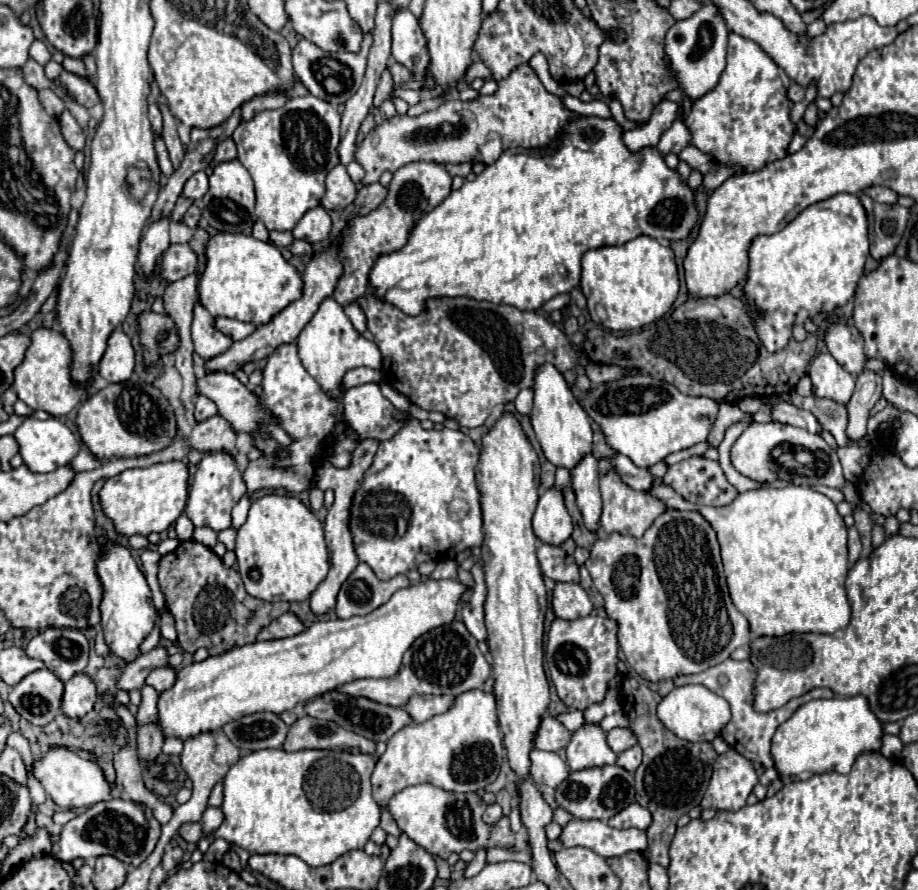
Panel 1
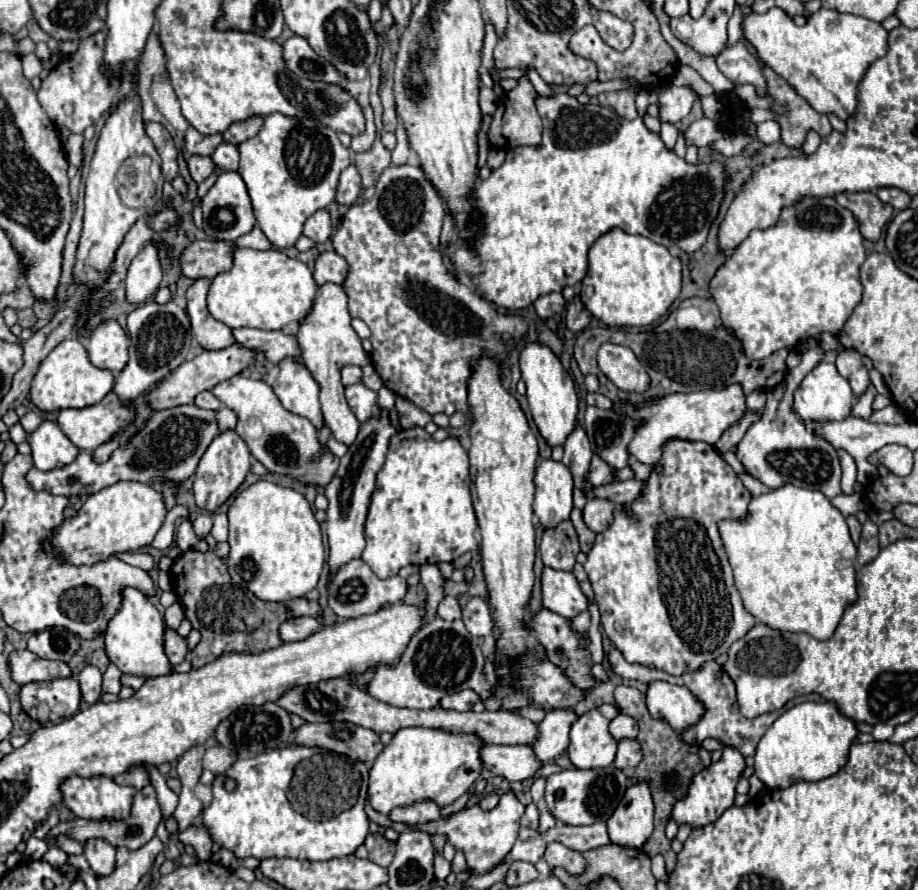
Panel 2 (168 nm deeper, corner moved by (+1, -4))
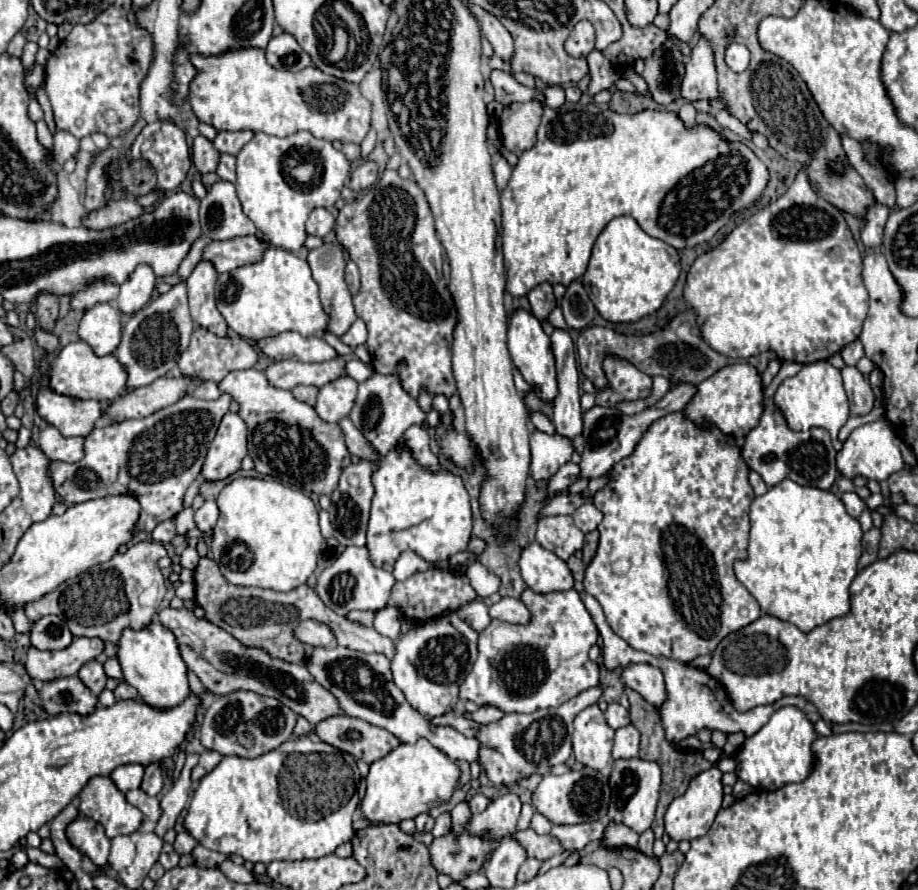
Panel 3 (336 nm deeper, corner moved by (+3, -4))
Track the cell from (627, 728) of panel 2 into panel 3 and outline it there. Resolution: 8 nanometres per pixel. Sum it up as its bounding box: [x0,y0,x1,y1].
[605,704,631,730]

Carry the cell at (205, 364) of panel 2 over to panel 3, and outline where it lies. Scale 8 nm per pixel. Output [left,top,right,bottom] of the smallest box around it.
[107,376,199,422]

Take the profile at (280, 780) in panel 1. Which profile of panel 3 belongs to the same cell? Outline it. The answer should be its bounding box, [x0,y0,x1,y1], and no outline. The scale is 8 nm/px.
[185,738,359,864]

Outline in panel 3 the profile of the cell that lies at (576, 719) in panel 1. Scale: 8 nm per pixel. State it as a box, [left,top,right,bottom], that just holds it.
[465,706,505,724]

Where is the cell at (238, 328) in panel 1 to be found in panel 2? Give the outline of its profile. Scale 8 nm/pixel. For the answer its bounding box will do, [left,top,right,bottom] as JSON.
[233,328,301,364]

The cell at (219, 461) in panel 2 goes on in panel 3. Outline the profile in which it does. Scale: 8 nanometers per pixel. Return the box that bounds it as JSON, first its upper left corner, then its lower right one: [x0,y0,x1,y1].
[201,414,247,482]

